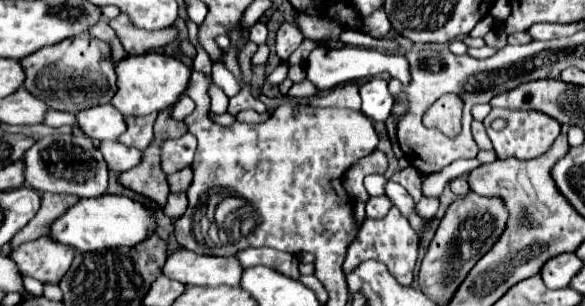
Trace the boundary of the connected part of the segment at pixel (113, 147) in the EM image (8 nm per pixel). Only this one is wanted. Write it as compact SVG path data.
M102 141L100 151L102 151L108 167L116 173L122 173L122 171L136 167L142 159L142 155L140 155L142 151L138 151L134 147L126 147L120 141Z

